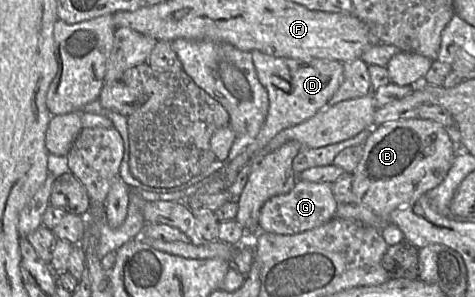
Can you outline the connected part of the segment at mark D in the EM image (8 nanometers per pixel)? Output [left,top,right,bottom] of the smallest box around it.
[197,50,344,193]

